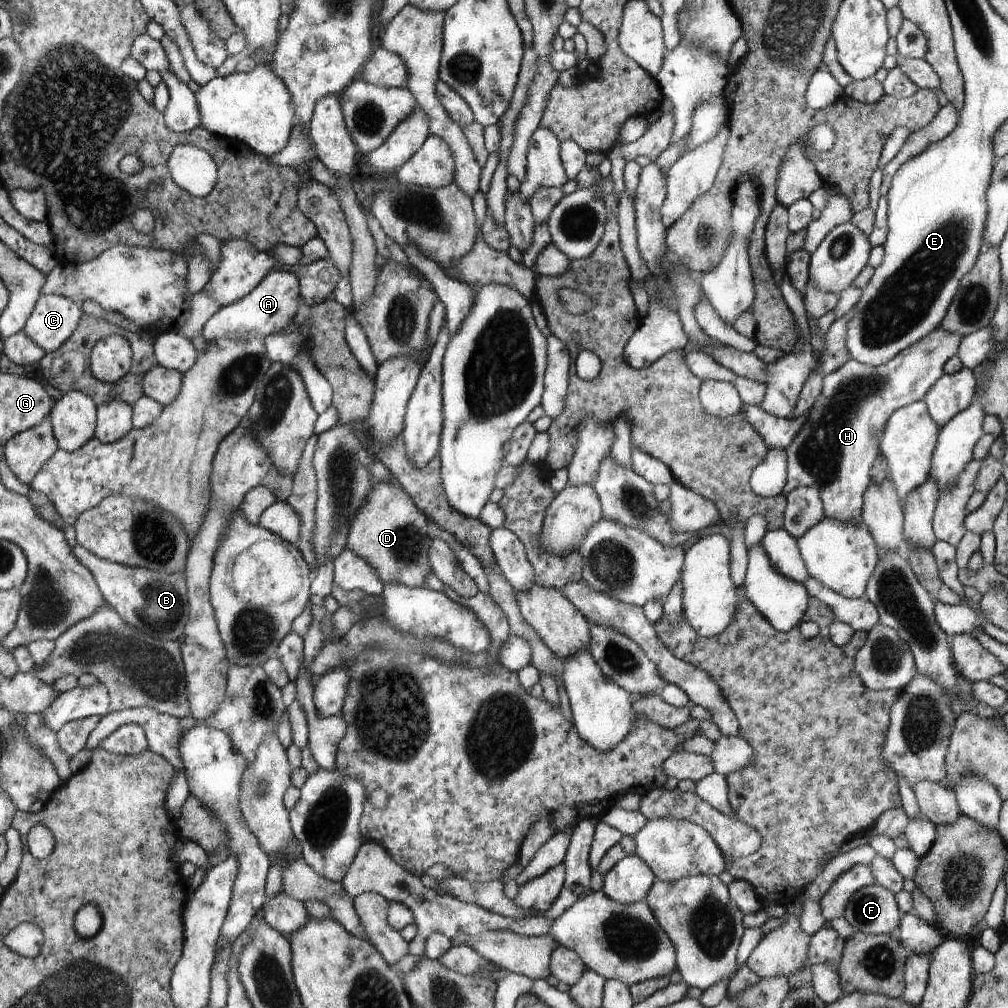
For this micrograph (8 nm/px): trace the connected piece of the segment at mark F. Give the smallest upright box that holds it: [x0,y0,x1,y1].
[843,883,901,936]

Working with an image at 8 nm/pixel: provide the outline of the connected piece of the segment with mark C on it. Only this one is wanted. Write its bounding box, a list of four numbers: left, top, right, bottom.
[24,294,83,353]

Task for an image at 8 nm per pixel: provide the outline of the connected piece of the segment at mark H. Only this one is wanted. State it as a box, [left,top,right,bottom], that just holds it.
[782,326,964,524]

